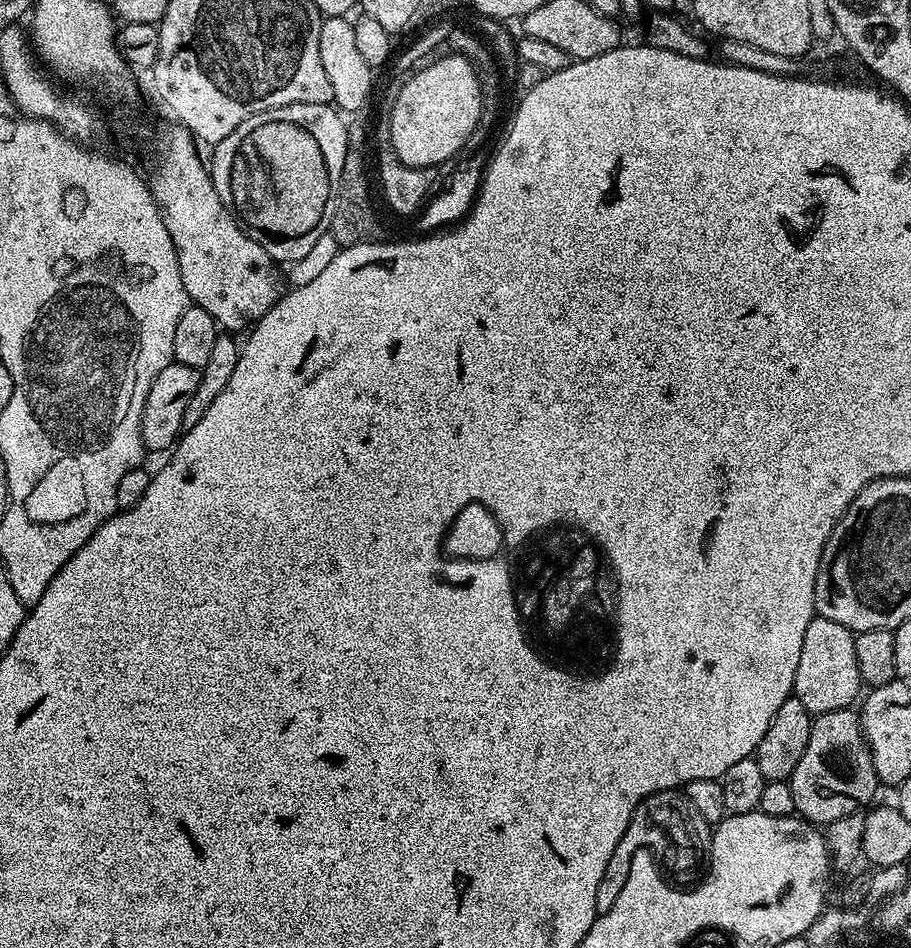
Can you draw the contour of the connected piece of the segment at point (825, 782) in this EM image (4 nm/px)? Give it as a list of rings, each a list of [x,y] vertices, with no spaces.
[[[846,707],[813,719],[810,742],[806,742],[806,750],[798,766],[794,766],[790,783],[797,813],[817,826],[827,826],[838,822],[838,818],[855,816],[877,799],[876,771],[868,743],[864,741],[859,711]]]

